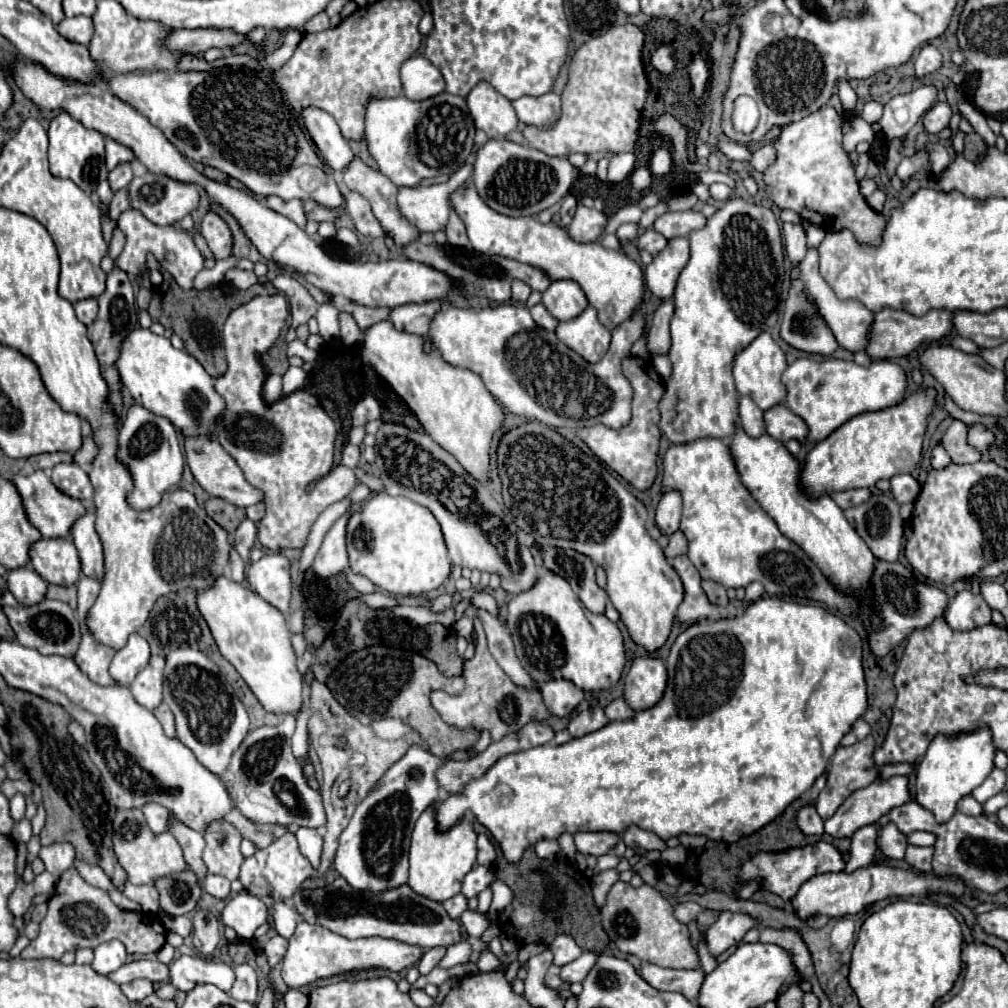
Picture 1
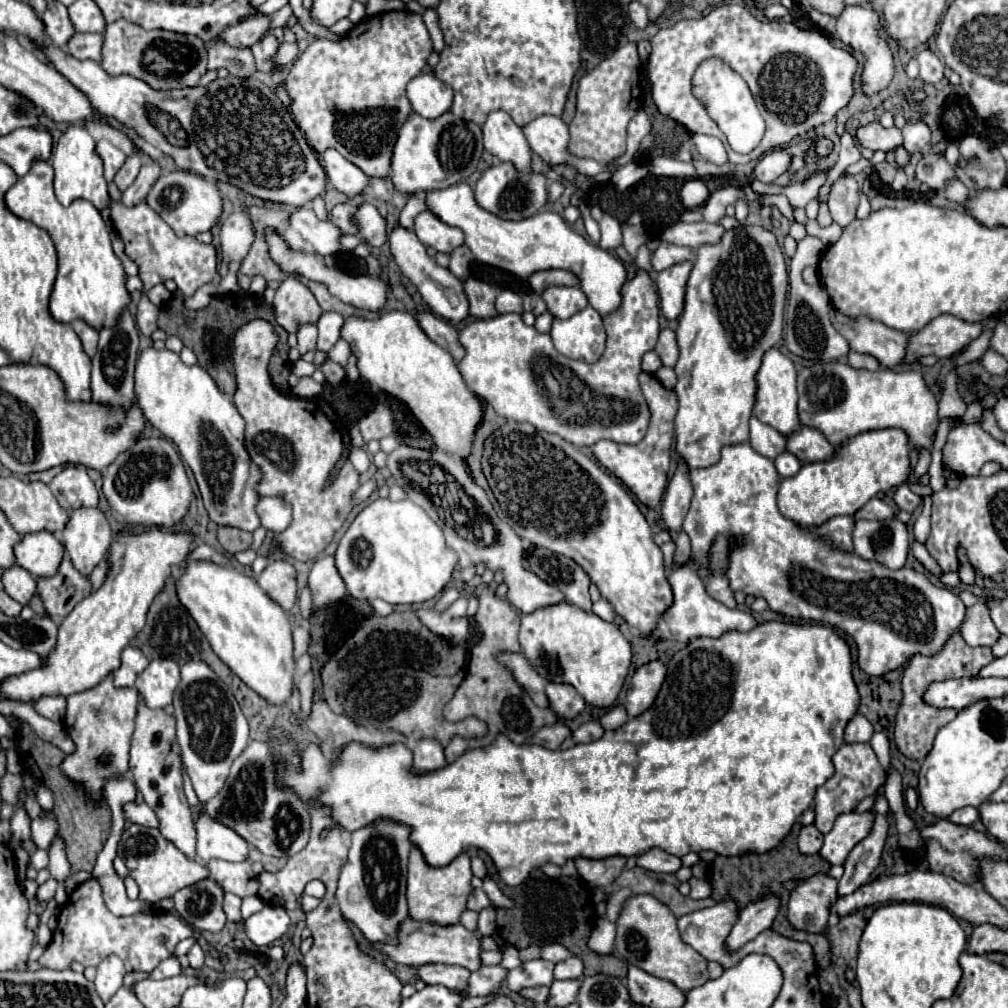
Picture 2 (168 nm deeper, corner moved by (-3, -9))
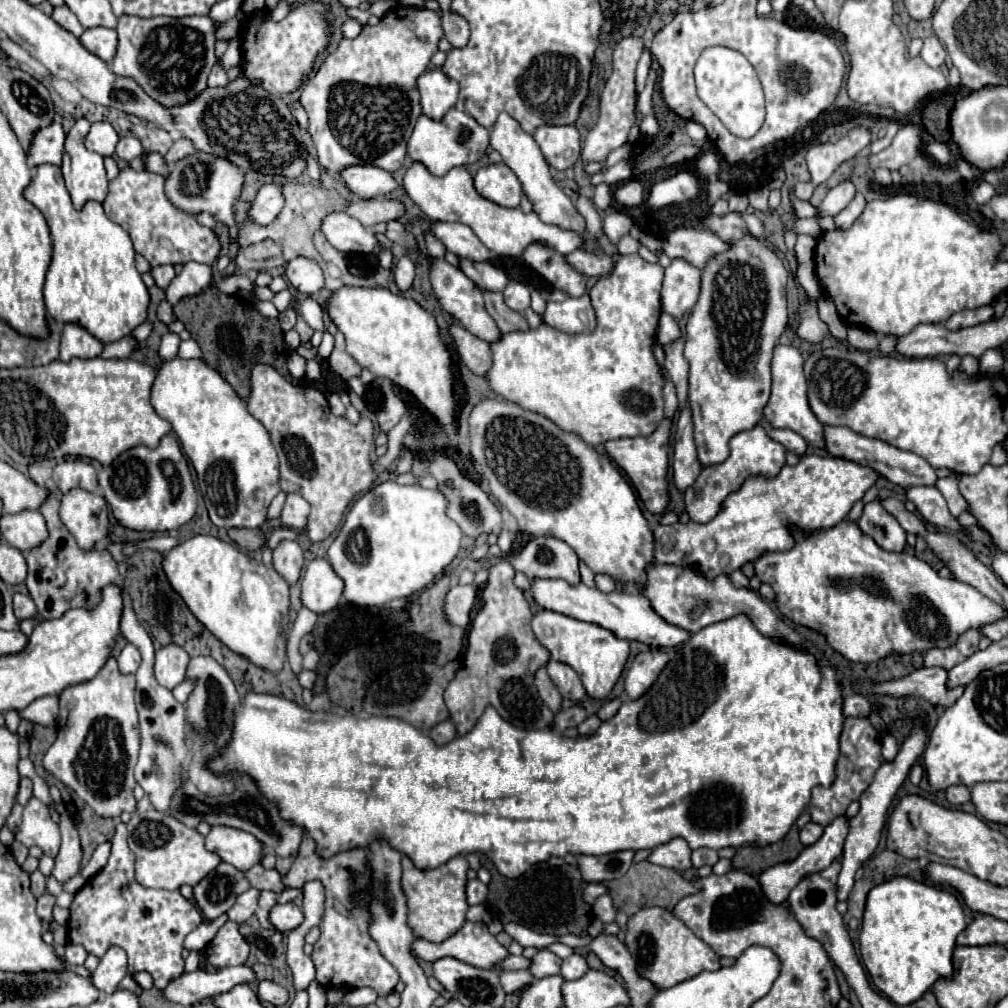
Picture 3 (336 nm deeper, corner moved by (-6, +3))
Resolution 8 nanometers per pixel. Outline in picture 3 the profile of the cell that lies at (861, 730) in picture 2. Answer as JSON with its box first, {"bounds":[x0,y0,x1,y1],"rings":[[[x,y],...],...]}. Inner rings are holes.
{"bounds":[843,694,871,716],"rings":[[[851,694],[843,702],[843,716],[869,716],[871,704],[863,694]]]}

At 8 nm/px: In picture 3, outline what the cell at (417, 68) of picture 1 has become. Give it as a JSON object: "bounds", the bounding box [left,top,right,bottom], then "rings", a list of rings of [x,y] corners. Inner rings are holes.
{"bounds":[417,68,459,120],"rings":[[[433,68],[417,78],[417,88],[421,92],[423,114],[431,120],[441,120],[449,108],[457,104],[459,84],[443,74],[443,70]]]}

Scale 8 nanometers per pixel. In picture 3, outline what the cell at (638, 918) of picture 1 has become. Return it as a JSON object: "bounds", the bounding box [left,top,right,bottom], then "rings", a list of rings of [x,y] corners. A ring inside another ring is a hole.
{"bounds":[625,908,721,990],"rings":[[[643,908],[631,916],[627,922],[625,944],[633,954],[637,972],[651,980],[657,990],[671,988],[673,984],[685,982],[705,970],[721,968],[719,956],[665,908]]]}

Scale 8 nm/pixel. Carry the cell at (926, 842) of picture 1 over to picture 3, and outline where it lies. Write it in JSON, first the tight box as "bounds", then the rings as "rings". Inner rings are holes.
{"bounds":[883,734,899,760],"rings":[[[885,734],[885,736],[883,736],[883,758],[885,758],[885,760],[893,760],[895,754],[897,754],[897,750],[899,750],[897,740],[895,740],[893,736]]]}

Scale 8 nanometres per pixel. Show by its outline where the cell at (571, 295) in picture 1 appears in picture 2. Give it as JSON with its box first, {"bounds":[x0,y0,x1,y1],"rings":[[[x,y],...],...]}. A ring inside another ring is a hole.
{"bounds":[542,286,588,320],"rings":[[[550,286],[542,298],[548,306],[548,312],[558,320],[574,316],[574,312],[580,312],[588,306],[588,298],[578,286]]]}

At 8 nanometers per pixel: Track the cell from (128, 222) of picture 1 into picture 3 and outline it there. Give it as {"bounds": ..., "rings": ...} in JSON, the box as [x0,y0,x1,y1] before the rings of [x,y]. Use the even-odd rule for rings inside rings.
{"bounds":[103,168,219,266],"rings":[[[121,168],[119,176],[109,182],[109,194],[103,200],[105,214],[125,228],[133,240],[133,248],[137,254],[145,256],[151,266],[161,264],[183,264],[189,260],[213,264],[219,256],[219,238],[211,228],[197,224],[195,216],[173,208],[171,200],[165,196],[163,178],[151,174],[147,170],[133,172],[133,168]]]}

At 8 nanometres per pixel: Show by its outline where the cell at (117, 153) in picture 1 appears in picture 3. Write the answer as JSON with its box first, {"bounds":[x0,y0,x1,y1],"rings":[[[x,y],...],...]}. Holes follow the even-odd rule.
{"bounds":[85,122,119,156],"rings":[[[95,122],[91,124],[89,134],[85,136],[85,148],[103,156],[111,156],[115,154],[117,140],[119,140],[119,134],[109,122]]]}

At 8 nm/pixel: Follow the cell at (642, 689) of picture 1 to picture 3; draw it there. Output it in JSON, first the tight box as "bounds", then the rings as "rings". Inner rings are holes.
{"bounds":[625,650,669,698],"rings":[[[647,650],[639,652],[625,676],[625,692],[629,698],[639,698],[645,694],[645,690],[655,682],[659,672],[665,668],[669,662],[669,656],[661,650]]]}

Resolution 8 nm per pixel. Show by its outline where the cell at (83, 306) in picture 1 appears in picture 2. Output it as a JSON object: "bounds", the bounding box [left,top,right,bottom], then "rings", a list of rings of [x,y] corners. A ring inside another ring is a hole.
{"bounds":[70,320,98,356],"rings":[[[74,320],[74,322],[70,322],[70,326],[72,326],[74,332],[80,336],[86,354],[88,354],[88,356],[94,356],[96,344],[98,344],[98,330],[96,330],[94,326],[86,324],[84,320]]]}

